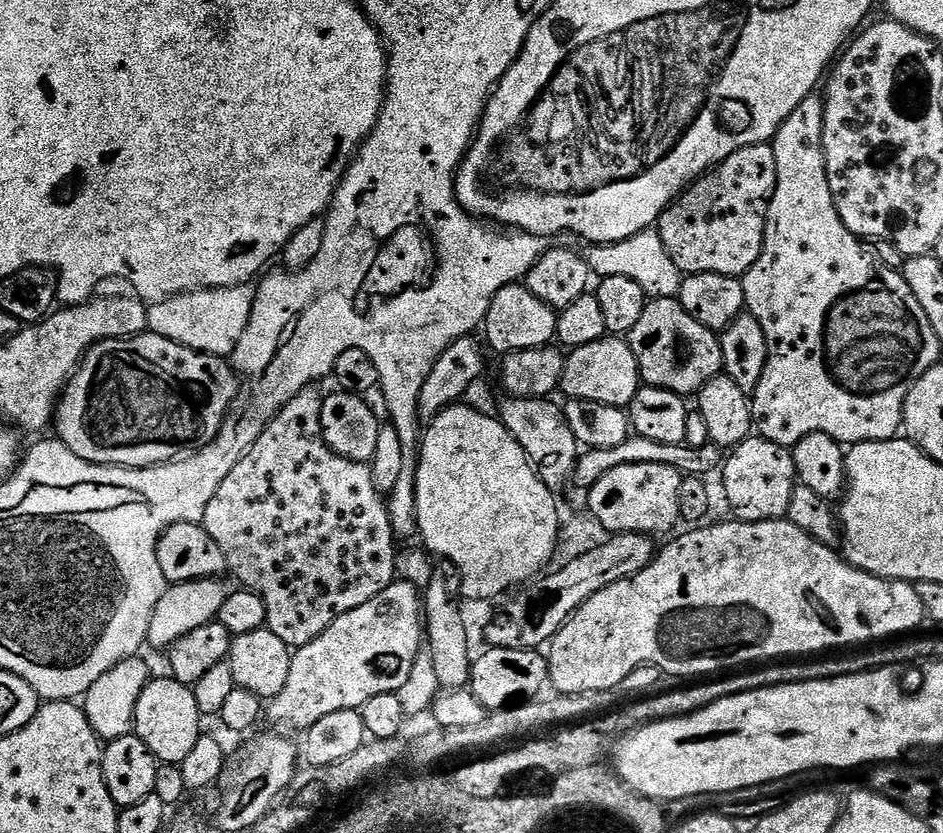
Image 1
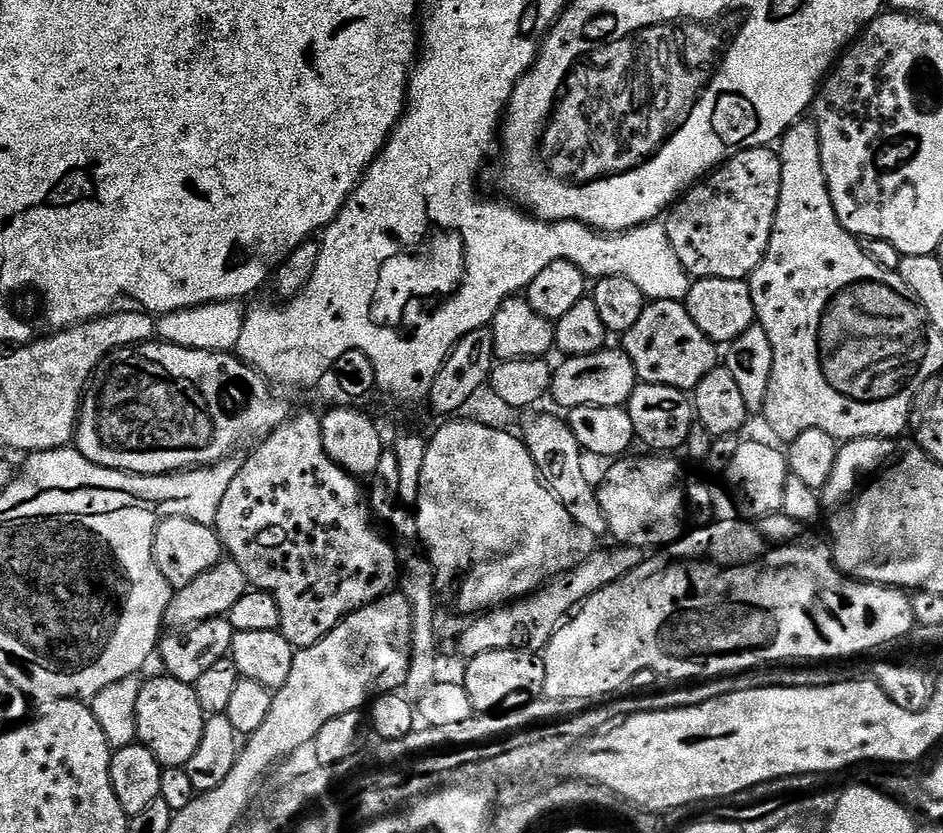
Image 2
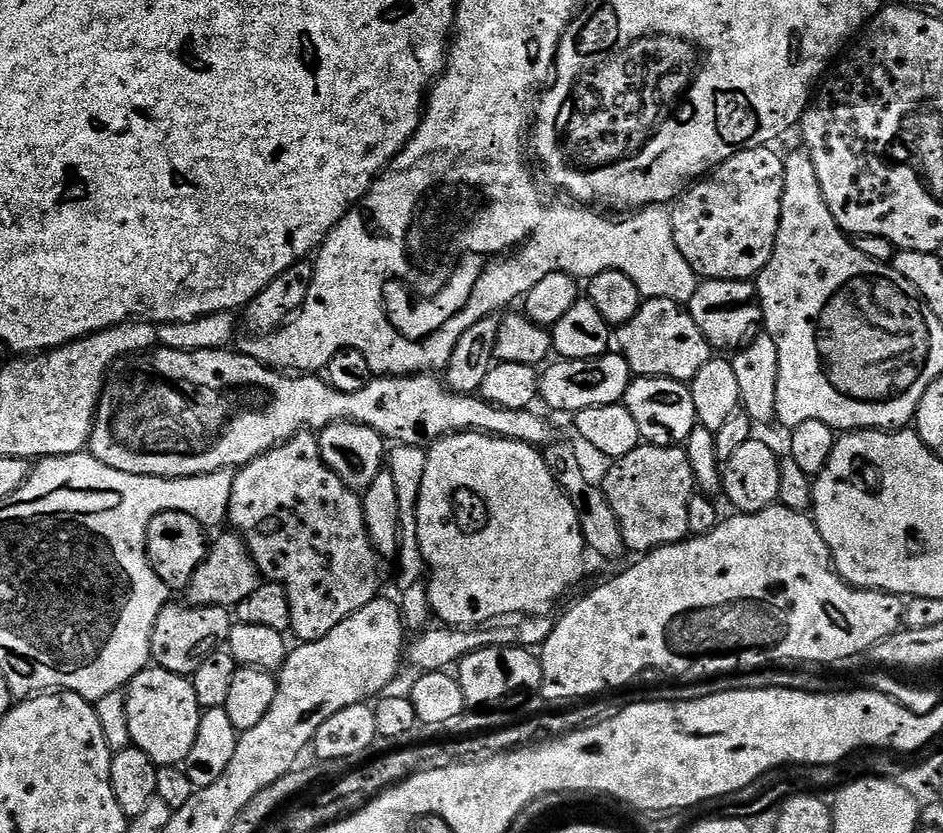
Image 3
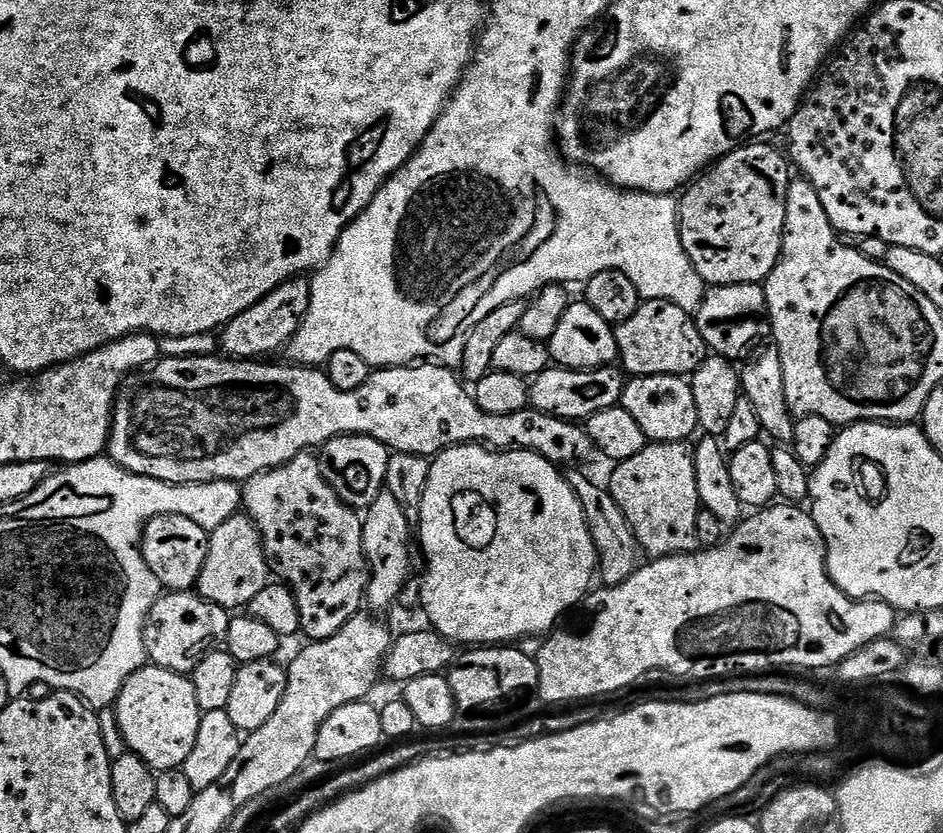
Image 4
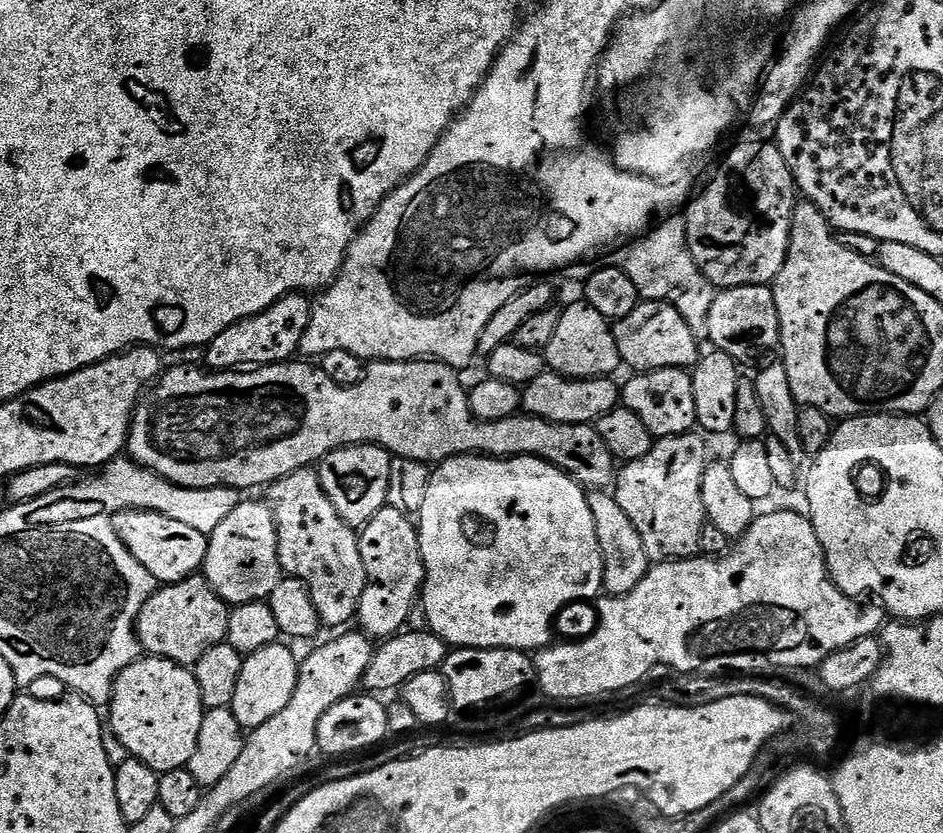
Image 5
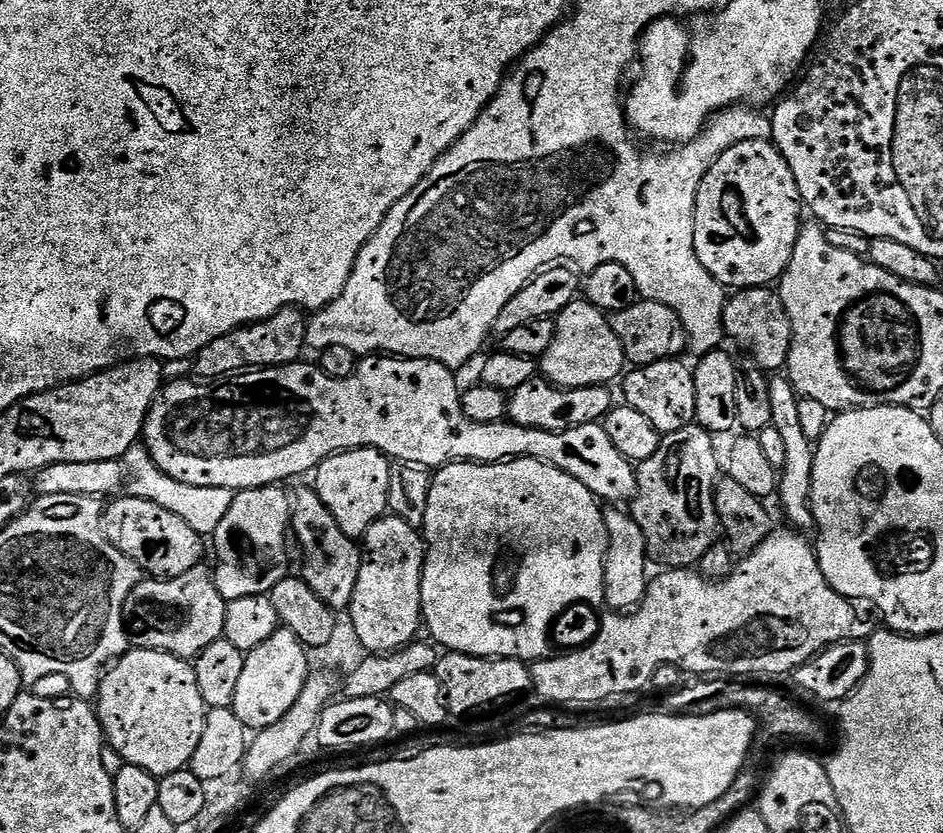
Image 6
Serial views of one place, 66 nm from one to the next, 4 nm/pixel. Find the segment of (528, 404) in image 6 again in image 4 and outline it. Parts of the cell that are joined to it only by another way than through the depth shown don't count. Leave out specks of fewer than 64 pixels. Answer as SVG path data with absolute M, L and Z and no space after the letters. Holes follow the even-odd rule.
M549 366L545 372L541 372L531 381L530 404L539 412L545 412L563 420L584 422L588 417L598 414L598 410L617 407L620 395L624 393L625 383L625 373L616 366L590 370Z

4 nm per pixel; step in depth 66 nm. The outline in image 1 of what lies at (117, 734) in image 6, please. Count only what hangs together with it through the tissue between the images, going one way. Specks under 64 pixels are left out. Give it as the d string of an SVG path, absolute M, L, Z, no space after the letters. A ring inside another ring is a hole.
M152 678L138 698L134 734L142 742L146 742L160 764L180 765L200 740L200 723L202 717L198 702L189 685L171 678Z

